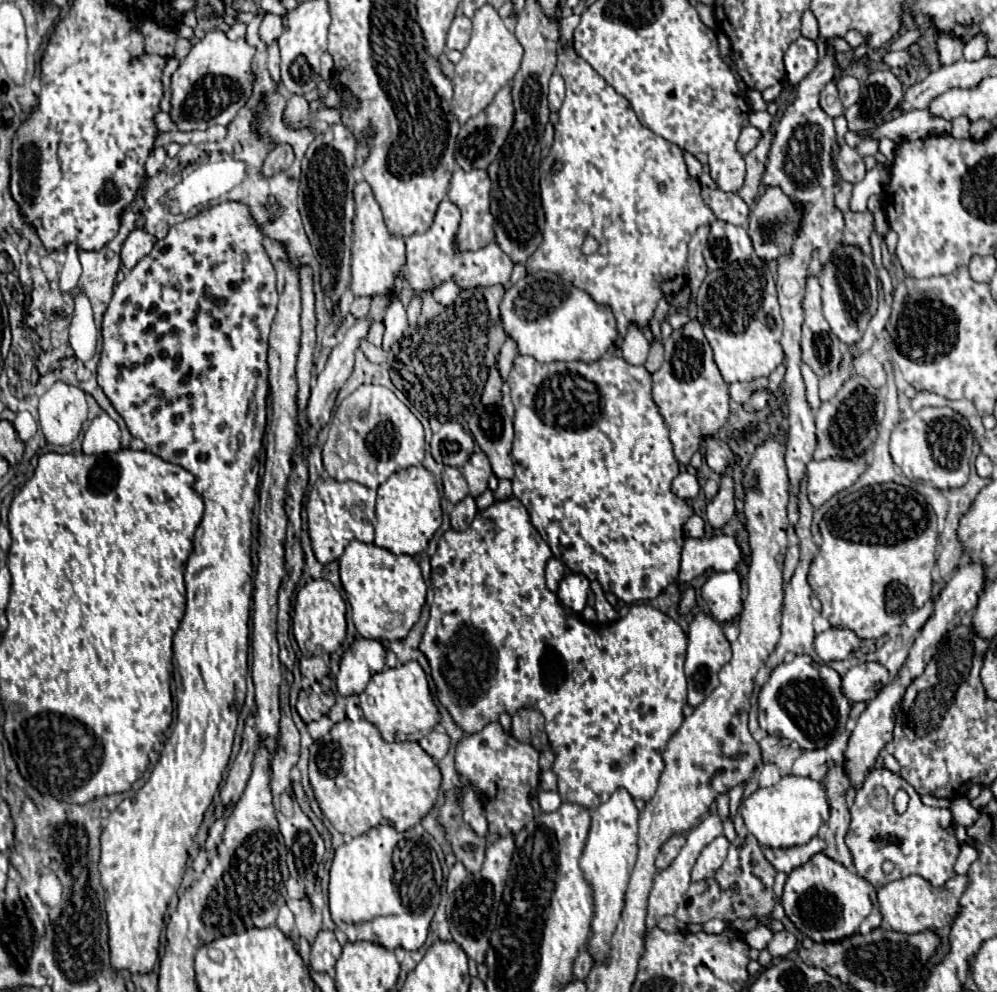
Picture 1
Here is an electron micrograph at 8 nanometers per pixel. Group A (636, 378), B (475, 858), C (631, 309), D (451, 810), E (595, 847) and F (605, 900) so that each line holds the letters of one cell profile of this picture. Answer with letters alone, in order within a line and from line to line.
A
B D
C
E F

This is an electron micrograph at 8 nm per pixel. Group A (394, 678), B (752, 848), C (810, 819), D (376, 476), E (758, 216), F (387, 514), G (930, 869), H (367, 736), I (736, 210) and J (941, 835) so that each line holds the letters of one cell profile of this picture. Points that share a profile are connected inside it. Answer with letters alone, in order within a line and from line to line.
A
B
C
D
E
F
G J
H
I

